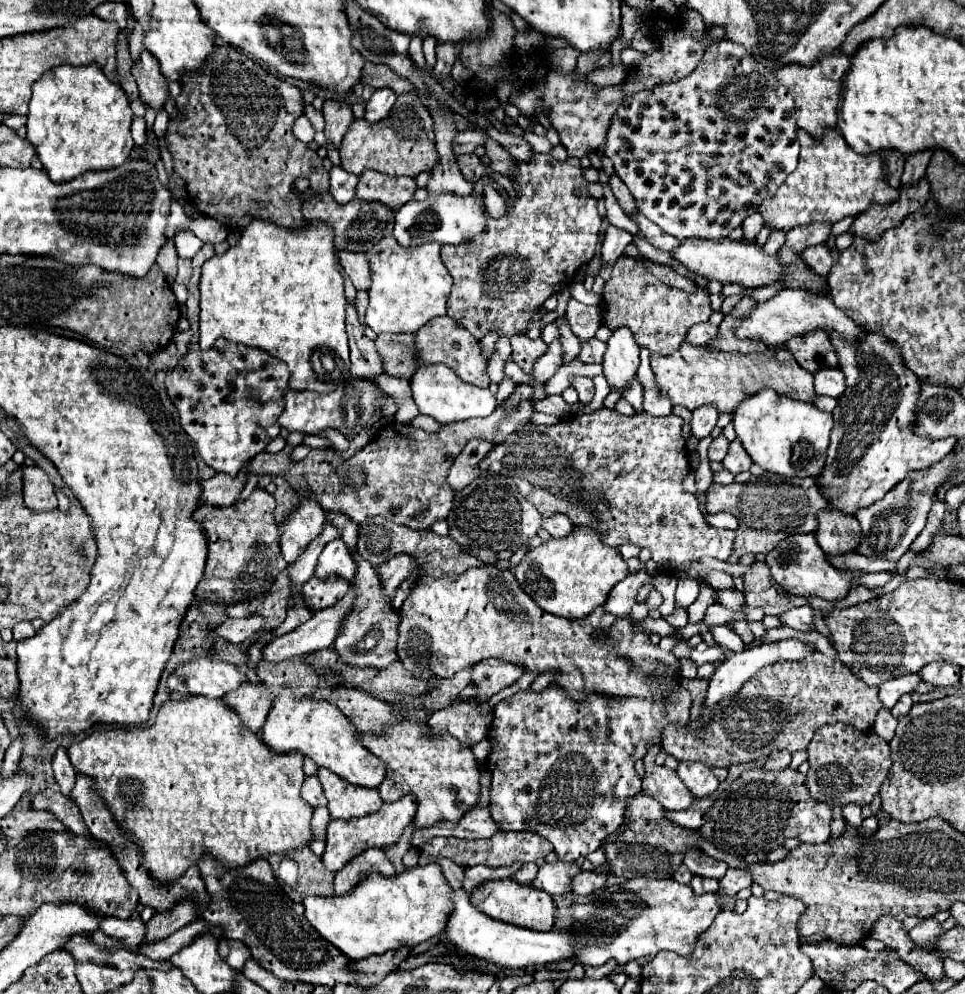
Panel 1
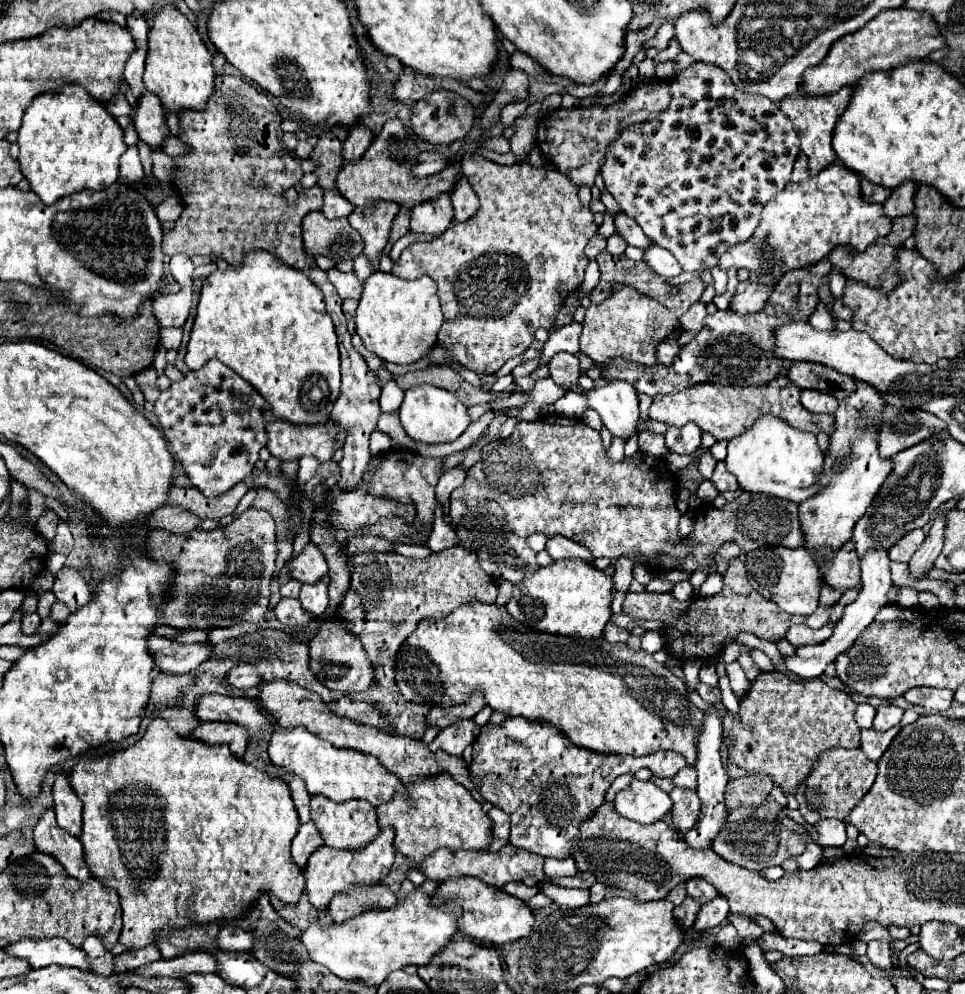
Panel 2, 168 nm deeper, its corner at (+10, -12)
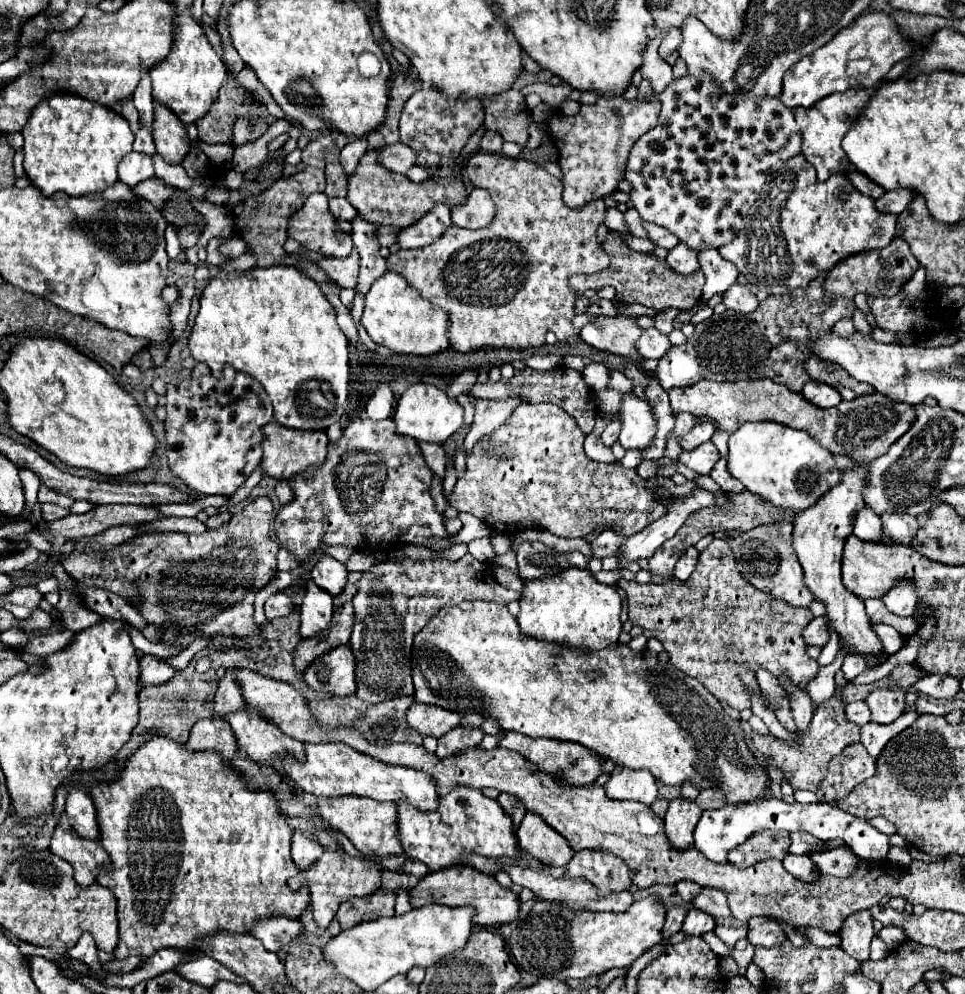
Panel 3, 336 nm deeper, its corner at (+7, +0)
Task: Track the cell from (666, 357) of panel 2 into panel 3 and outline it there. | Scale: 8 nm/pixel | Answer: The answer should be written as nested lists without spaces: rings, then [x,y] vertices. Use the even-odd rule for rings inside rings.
[[[656,327],[642,331],[642,335],[636,341],[636,351],[644,359],[660,359],[666,353],[666,349],[670,349],[670,347],[672,345],[670,345],[668,337],[662,335],[662,333],[658,333]]]

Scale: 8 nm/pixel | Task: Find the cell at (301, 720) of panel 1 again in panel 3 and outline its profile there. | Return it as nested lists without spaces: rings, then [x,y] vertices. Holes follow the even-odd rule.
[[[306,743],[306,761],[302,763],[286,755],[282,759],[282,767],[302,793],[310,793],[314,797],[358,795],[358,797],[370,797],[376,801],[408,801],[420,811],[438,809],[440,795],[430,775],[416,769],[382,763],[370,755],[364,755],[352,749],[346,743]]]

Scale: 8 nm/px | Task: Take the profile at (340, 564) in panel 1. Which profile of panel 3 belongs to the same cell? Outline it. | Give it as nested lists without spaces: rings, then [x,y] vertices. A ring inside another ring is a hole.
[[[314,581],[306,585],[306,595],[300,605],[300,635],[302,639],[316,637],[318,633],[330,629],[334,613],[332,595],[322,591]]]

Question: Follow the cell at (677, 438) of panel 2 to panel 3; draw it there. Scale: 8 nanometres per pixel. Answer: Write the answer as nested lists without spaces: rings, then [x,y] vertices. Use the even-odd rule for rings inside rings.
[[[698,423],[698,425],[694,425],[692,427],[692,431],[688,433],[688,435],[684,435],[682,437],[682,447],[686,449],[686,451],[692,451],[692,449],[696,449],[698,445],[702,445],[702,443],[706,443],[706,441],[710,441],[710,437],[714,435],[714,425],[712,423]]]

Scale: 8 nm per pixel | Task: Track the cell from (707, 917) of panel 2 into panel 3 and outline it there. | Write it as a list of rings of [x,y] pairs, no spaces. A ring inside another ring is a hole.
[[[690,909],[684,919],[684,925],[682,925],[682,931],[686,935],[694,935],[694,937],[700,937],[712,929],[714,929],[714,919],[710,919],[710,915],[706,915],[698,909]]]

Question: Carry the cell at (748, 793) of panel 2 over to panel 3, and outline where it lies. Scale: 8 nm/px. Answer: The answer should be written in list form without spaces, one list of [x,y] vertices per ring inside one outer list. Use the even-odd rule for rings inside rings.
[[[704,789],[704,791],[698,793],[696,803],[698,803],[698,807],[702,811],[706,811],[706,809],[718,809],[718,807],[724,805],[724,795],[722,795],[720,789]]]

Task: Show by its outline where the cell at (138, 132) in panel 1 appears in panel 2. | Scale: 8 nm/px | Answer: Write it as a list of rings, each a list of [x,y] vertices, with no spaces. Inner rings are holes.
[[[135,145],[127,147],[127,151],[121,155],[121,169],[119,169],[119,173],[127,181],[139,181],[143,177],[143,167],[141,167],[141,161],[139,161]]]

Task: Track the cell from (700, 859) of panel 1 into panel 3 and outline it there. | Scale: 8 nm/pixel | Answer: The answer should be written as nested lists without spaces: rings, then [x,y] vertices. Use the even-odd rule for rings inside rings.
[[[704,887],[700,891],[700,895],[694,899],[694,907],[712,915],[714,919],[720,917],[720,919],[730,919],[732,917],[732,911],[728,907],[728,901],[726,901],[726,893],[718,891],[718,889],[712,889],[712,887]]]

